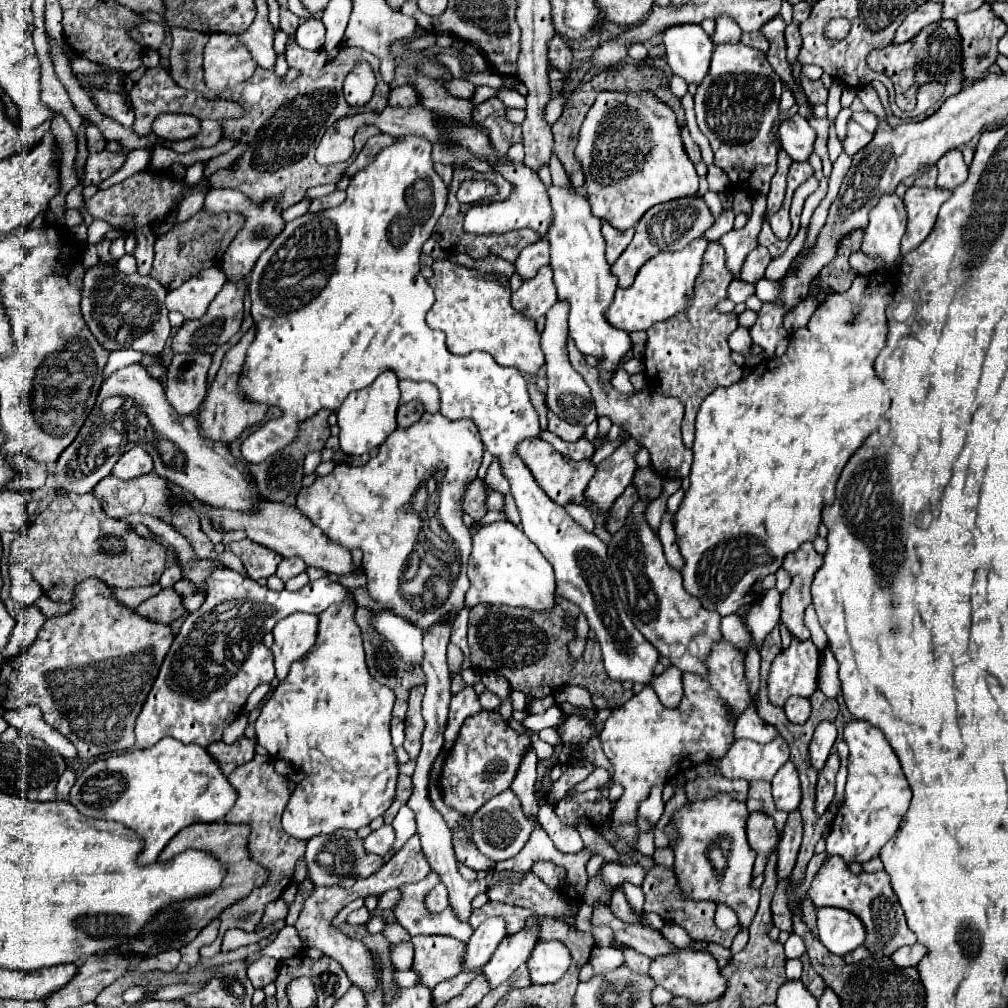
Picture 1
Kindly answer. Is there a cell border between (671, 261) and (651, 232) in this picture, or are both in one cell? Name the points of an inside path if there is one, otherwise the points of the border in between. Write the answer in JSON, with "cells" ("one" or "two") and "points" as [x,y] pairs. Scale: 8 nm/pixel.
{"cells":"two","points":[[618,287],[625,289],[632,286],[639,270],[657,254],[682,250],[693,240],[703,237]]}

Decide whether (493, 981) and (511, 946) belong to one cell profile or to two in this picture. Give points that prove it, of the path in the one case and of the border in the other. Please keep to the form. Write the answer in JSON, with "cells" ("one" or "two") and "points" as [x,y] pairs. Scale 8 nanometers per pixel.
{"cells":"one","points":[[504,964]]}

